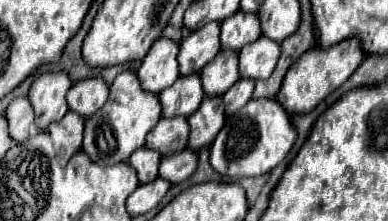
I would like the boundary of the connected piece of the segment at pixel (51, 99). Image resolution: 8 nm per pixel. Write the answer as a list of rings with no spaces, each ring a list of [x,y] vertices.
[[[66,71],[56,73],[42,73],[34,79],[28,99],[36,113],[36,125],[38,129],[46,129],[50,123],[60,121],[66,111],[66,93],[72,87],[72,81],[68,79]]]

